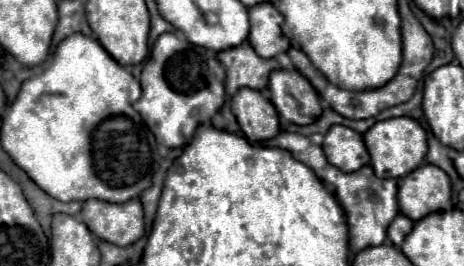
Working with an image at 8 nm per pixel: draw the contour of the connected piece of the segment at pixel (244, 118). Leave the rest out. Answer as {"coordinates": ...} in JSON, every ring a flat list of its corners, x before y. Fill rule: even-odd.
{"coordinates":[[240,89,232,97,232,113,248,141,272,139,278,133,278,113,274,105,256,89]]}

